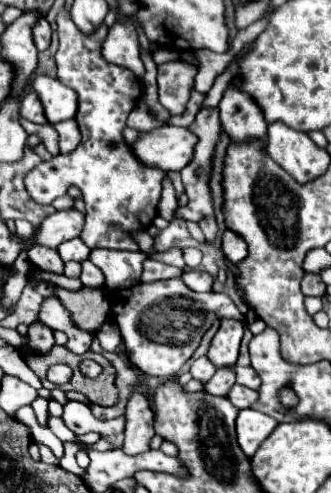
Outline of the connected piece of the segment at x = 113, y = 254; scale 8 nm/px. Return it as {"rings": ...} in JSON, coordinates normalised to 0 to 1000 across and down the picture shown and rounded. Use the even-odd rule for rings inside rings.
{"rings":[[[281,505],[275,529],[311,550],[317,558],[317,582],[347,586],[384,586],[426,570],[432,529],[438,513],[414,509],[335,509],[335,505]]]}

